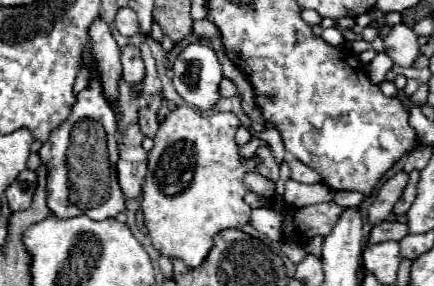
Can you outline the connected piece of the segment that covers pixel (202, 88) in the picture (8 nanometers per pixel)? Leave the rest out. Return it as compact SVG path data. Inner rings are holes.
M191 43L187 49L183 49L183 53L179 57L187 61L187 71L183 71L181 77L173 77L175 91L183 97L183 101L187 101L189 105L197 107L199 111L213 109L215 103L221 99L219 83L223 79L221 65L219 65L219 61L215 57L215 51L207 43Z

